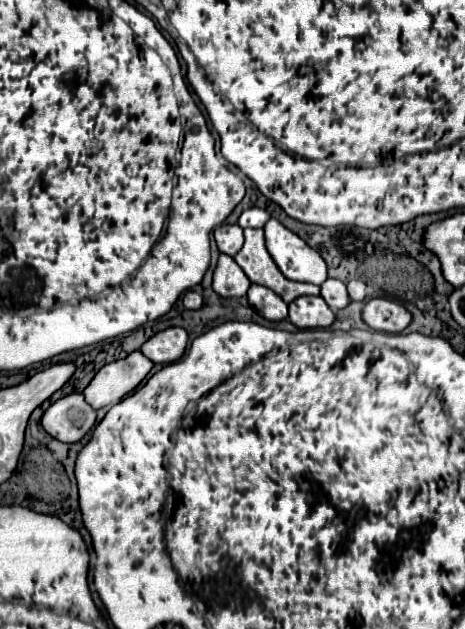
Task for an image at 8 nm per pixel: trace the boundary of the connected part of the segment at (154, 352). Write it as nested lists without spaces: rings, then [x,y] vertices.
[[[170,326],[158,334],[154,334],[152,338],[148,338],[142,344],[142,352],[152,360],[152,362],[160,362],[160,364],[168,364],[172,360],[178,360],[184,354],[188,342],[188,334],[184,328],[178,326]]]

